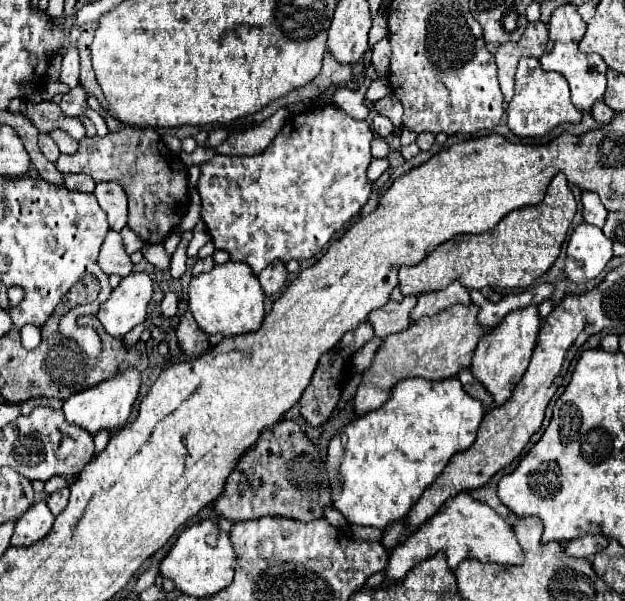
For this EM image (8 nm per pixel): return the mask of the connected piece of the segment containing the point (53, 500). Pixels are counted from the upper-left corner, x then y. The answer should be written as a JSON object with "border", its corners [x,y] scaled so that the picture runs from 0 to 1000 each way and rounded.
{"border":[[[96,814],[96,817],[83,820],[83,824],[77,824],[74,837],[77,837],[77,844],[80,844],[80,850],[86,857],[96,857],[102,850],[102,844],[109,840],[109,824],[112,824],[112,814]]]}

